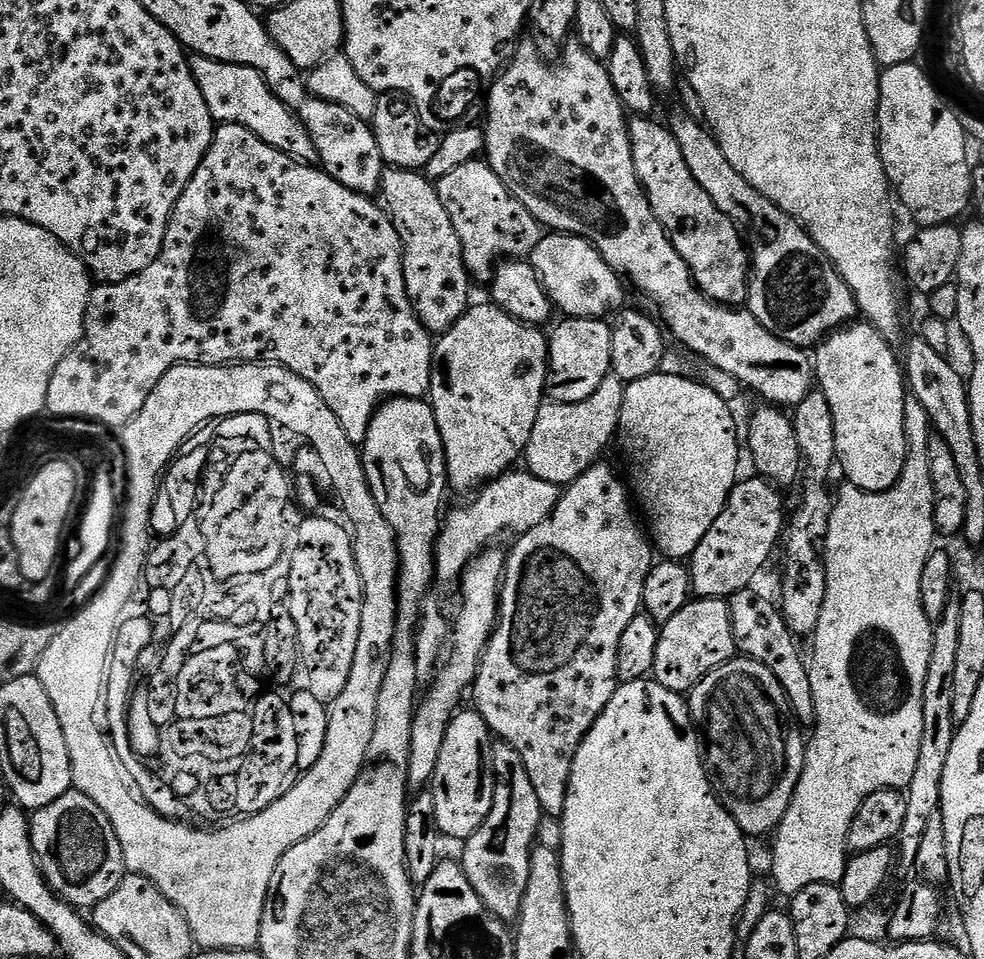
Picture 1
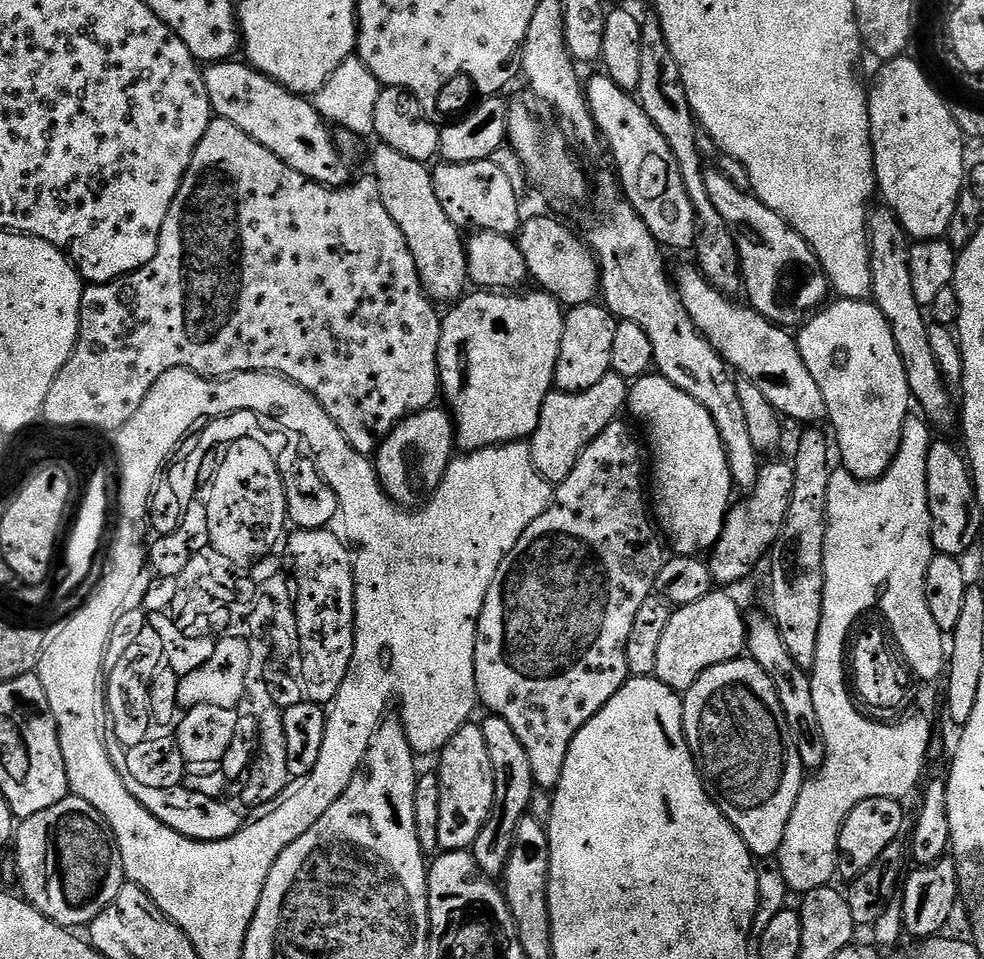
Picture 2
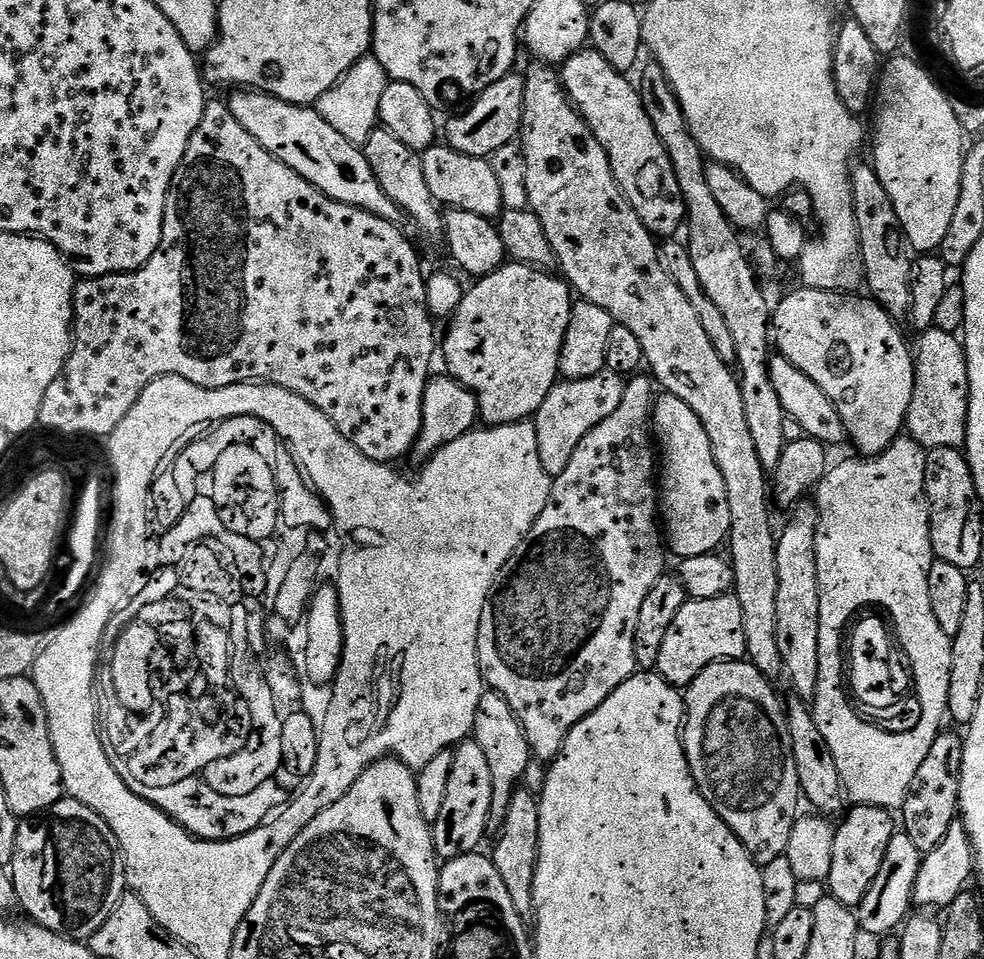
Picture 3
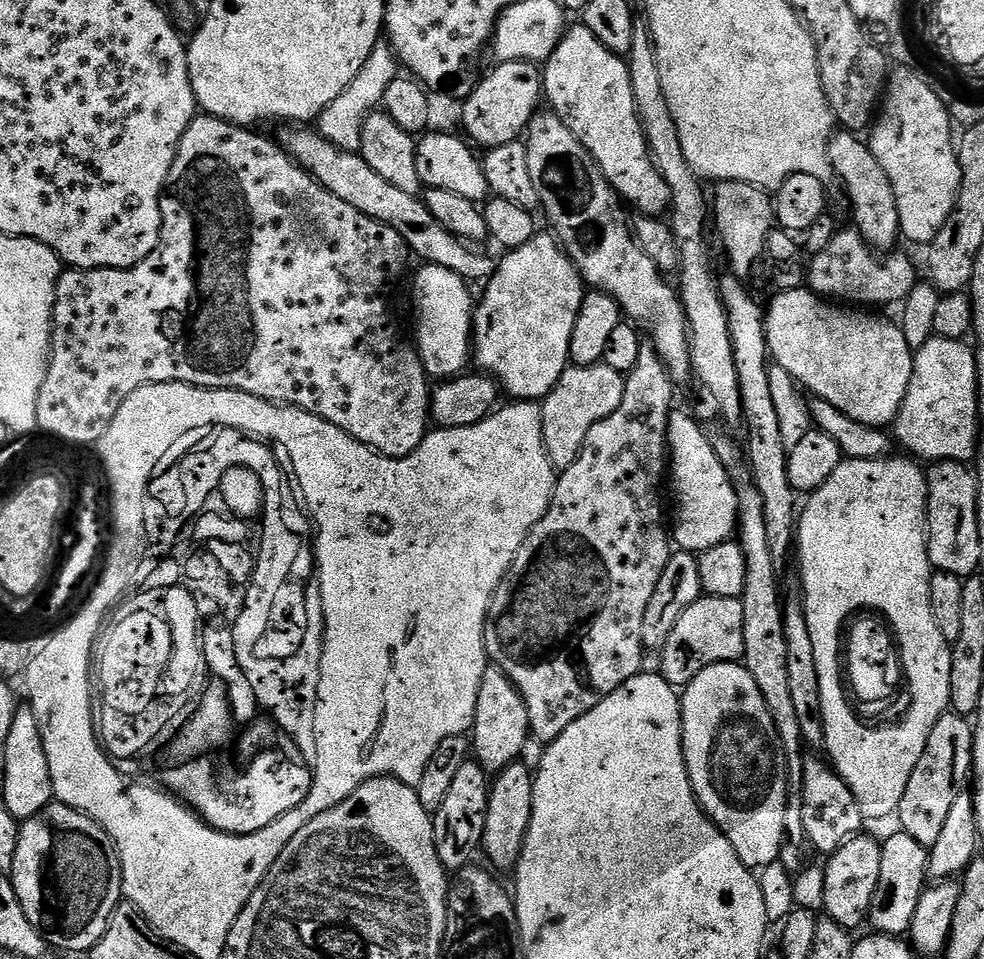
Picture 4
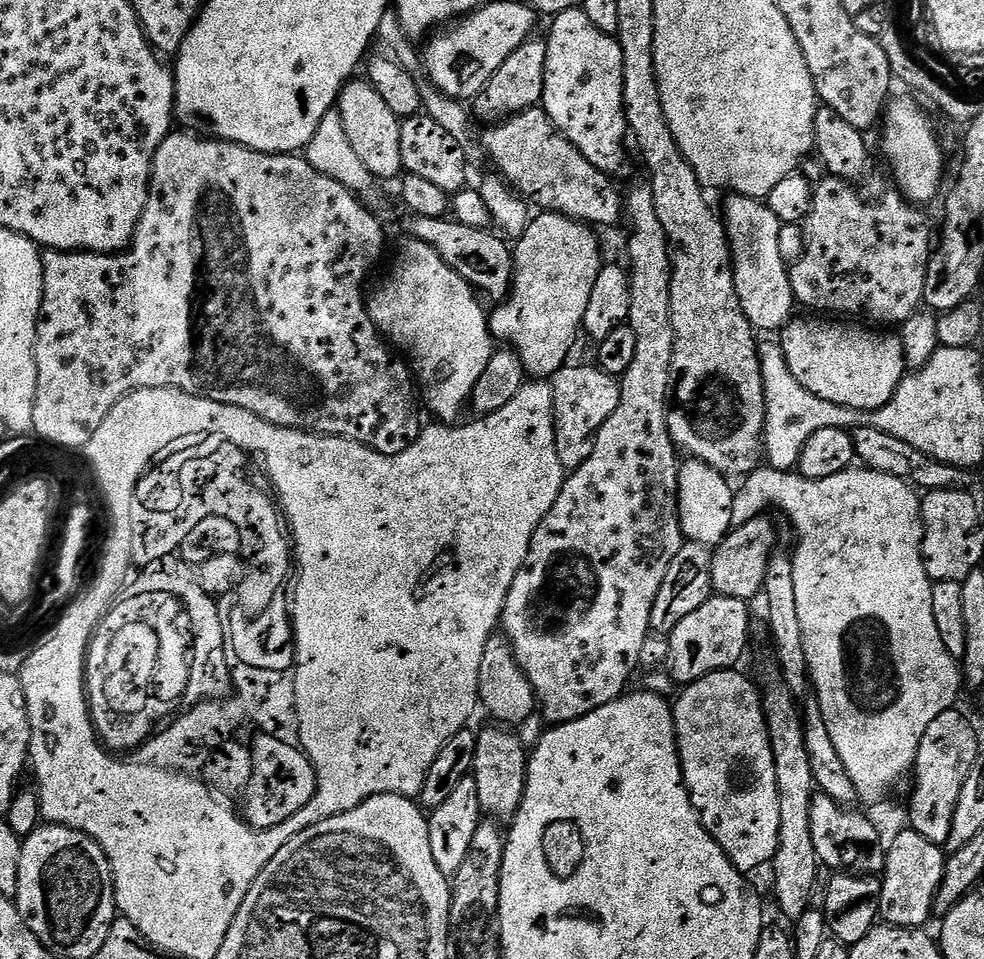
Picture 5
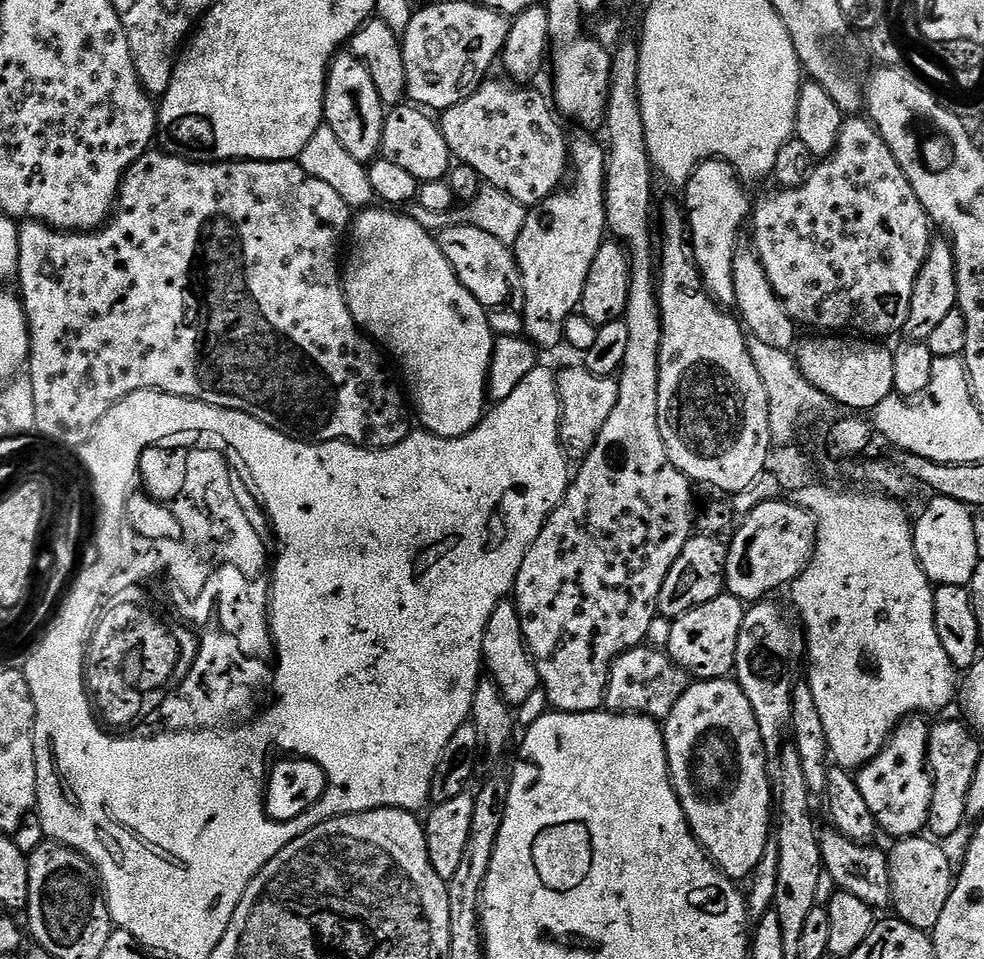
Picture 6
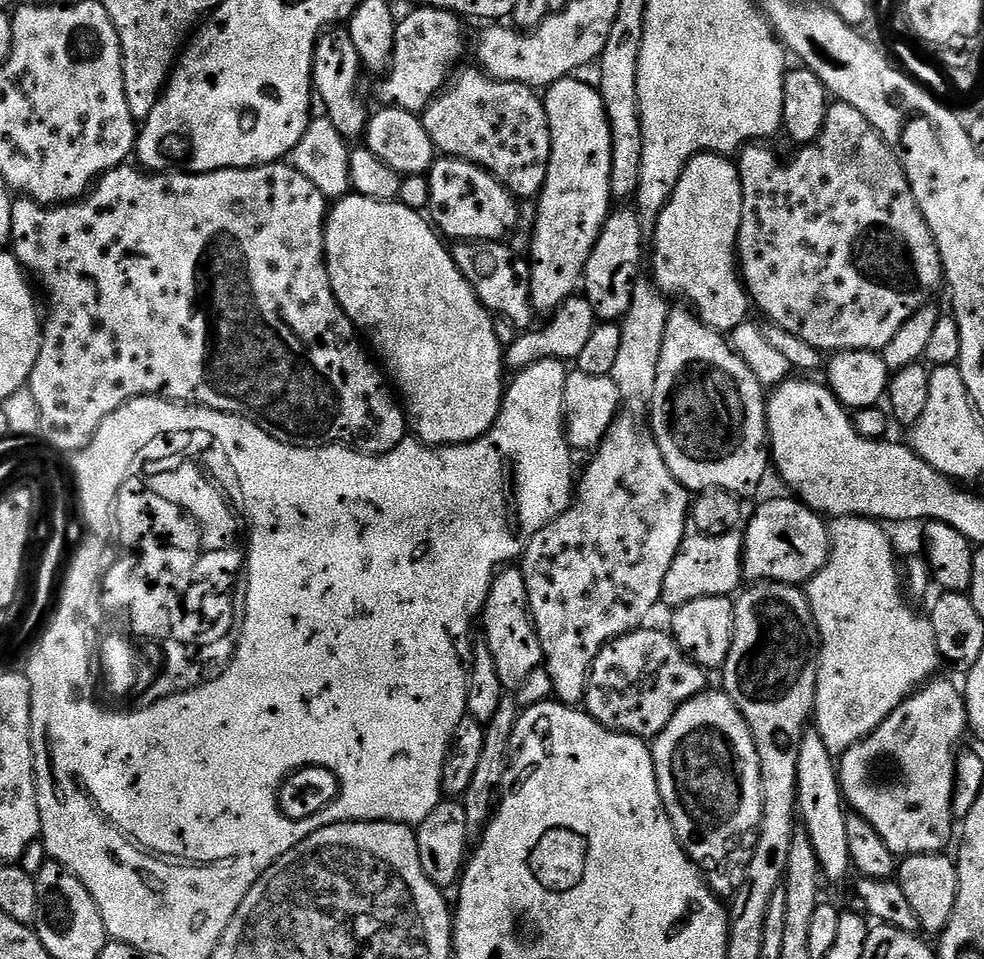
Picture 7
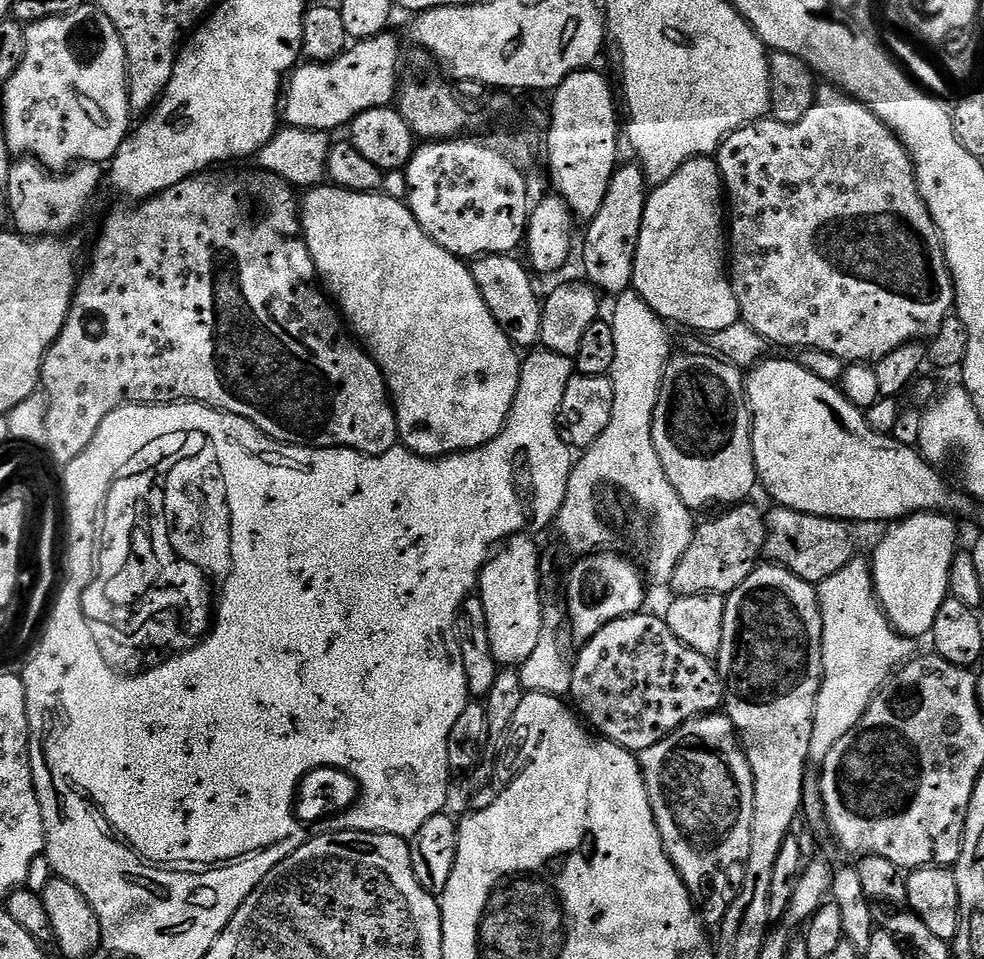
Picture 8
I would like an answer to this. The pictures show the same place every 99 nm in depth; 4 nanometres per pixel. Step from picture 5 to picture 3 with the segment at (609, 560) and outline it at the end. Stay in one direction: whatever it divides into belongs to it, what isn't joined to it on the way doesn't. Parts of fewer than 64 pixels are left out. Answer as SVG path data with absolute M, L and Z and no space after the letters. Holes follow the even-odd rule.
M636 374L633 375L627 383L625 383L622 402L619 404L618 410L614 410L614 414L610 414L610 418L606 418L606 422L602 422L598 426L594 426L594 430L590 430L590 434L586 434L586 438L582 438L582 442L578 442L578 450L574 450L574 458L570 458L570 463L566 465L566 470L562 470L562 474L558 474L554 477L552 489L550 490L550 498L546 502L546 510L542 510L542 514L538 518L538 522L534 522L534 526L530 530L530 534L526 534L526 538L518 546L518 550L514 550L514 554L510 558L510 562L506 562L506 566L502 566L502 570L498 574L498 578L490 590L486 606L482 610L482 622L478 626L477 642L477 658L480 663L481 678L491 691L502 694L502 698L506 698L506 702L510 702L510 710L514 710L514 714L518 718L518 722L526 734L528 745L530 746L533 757L541 762L551 762L555 760L556 756L562 750L562 746L566 742L566 738L570 734L570 730L574 730L574 726L578 726L578 722L582 722L582 718L586 718L594 710L598 710L598 706L602 706L602 702L606 702L606 698L610 698L610 694L614 694L614 690L618 690L618 686L622 686L622 682L626 682L637 671L636 659L634 658L634 626L638 626L638 610L642 610L642 602L646 602L646 594L650 594L650 590L654 590L654 582L658 582L658 578L662 578L666 575L666 568L664 568L664 552L666 556L666 544L662 539L661 525L658 523L658 484L656 481L658 476L658 456L653 448L654 436L650 431L652 408L656 405L657 395L658 392L654 387L654 381L651 375Z

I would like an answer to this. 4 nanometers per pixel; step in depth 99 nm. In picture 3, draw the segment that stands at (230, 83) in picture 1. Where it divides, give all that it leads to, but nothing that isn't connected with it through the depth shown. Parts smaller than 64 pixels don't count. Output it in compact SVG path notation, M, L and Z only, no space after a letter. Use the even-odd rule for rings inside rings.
M236 90L233 93L226 100L228 109L254 137L254 142L274 154L278 162L286 162L294 174L302 174L302 178L322 190L322 194L346 206L361 208L391 224L405 223L404 211L390 202L390 198L386 198L386 190L378 186L378 178L374 178L374 170L370 170L370 162L366 162L363 147L342 138L342 134L338 134L338 130L334 130L326 118L316 113L315 107L291 104L255 90Z

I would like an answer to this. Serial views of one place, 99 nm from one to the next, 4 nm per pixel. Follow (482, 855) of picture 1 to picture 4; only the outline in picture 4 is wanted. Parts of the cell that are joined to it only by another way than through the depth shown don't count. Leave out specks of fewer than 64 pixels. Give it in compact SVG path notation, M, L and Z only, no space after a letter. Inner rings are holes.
M495 666L487 667L484 675L482 675L481 689L478 690L477 710L470 731L472 752L476 763L483 766L485 772L489 774L504 771L519 761L522 745L526 742L531 730L530 718L526 714L526 702L520 691L509 682L508 675L503 670Z

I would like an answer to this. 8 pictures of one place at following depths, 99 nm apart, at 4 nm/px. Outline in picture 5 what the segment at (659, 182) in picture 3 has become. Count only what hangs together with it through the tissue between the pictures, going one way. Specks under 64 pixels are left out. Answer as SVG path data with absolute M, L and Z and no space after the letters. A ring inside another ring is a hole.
M583 7L571 8L570 10L562 10L557 16L551 17L550 24L552 29L546 33L548 45L546 46L546 70L544 71L544 99L542 107L550 119L553 126L564 135L573 146L576 147L586 158L586 162L590 162L599 172L607 172L615 174L624 168L624 136L629 135L628 123L624 117L624 75L622 74L622 46L616 41L615 35L598 30L598 26L594 26L594 22L590 22L590 18L586 18Z

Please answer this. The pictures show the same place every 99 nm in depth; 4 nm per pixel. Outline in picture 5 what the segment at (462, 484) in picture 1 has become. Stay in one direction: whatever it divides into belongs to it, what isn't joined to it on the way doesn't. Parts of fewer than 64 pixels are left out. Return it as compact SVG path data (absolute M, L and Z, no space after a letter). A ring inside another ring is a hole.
M541 211L539 214L533 215L528 221L528 228L514 244L514 275L510 285L510 291L503 301L504 304L496 313L491 313L490 327L492 335L497 341L503 342L505 345L511 346L518 354L518 358L522 362L525 373L532 378L550 378L558 369L565 367L569 363L568 355L572 352L572 347L576 344L576 335L579 337L582 332L584 315L586 314L586 305L590 302L590 290L594 286L594 278L598 278L602 267L602 259L600 260L600 244L596 241L596 236L589 225L573 220L570 216L564 216L561 212L546 212Z

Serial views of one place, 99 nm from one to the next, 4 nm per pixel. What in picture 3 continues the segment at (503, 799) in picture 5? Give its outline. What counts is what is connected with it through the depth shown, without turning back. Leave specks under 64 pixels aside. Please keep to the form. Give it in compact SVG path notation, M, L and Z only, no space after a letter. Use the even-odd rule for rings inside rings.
M522 786L510 798L510 810L506 810L506 822L495 837L496 845L490 849L490 855L498 874L502 874L502 882L506 882L506 891L514 902L514 910L528 918L533 915L534 906L534 874L538 866L538 818L540 802L538 797L530 794Z

